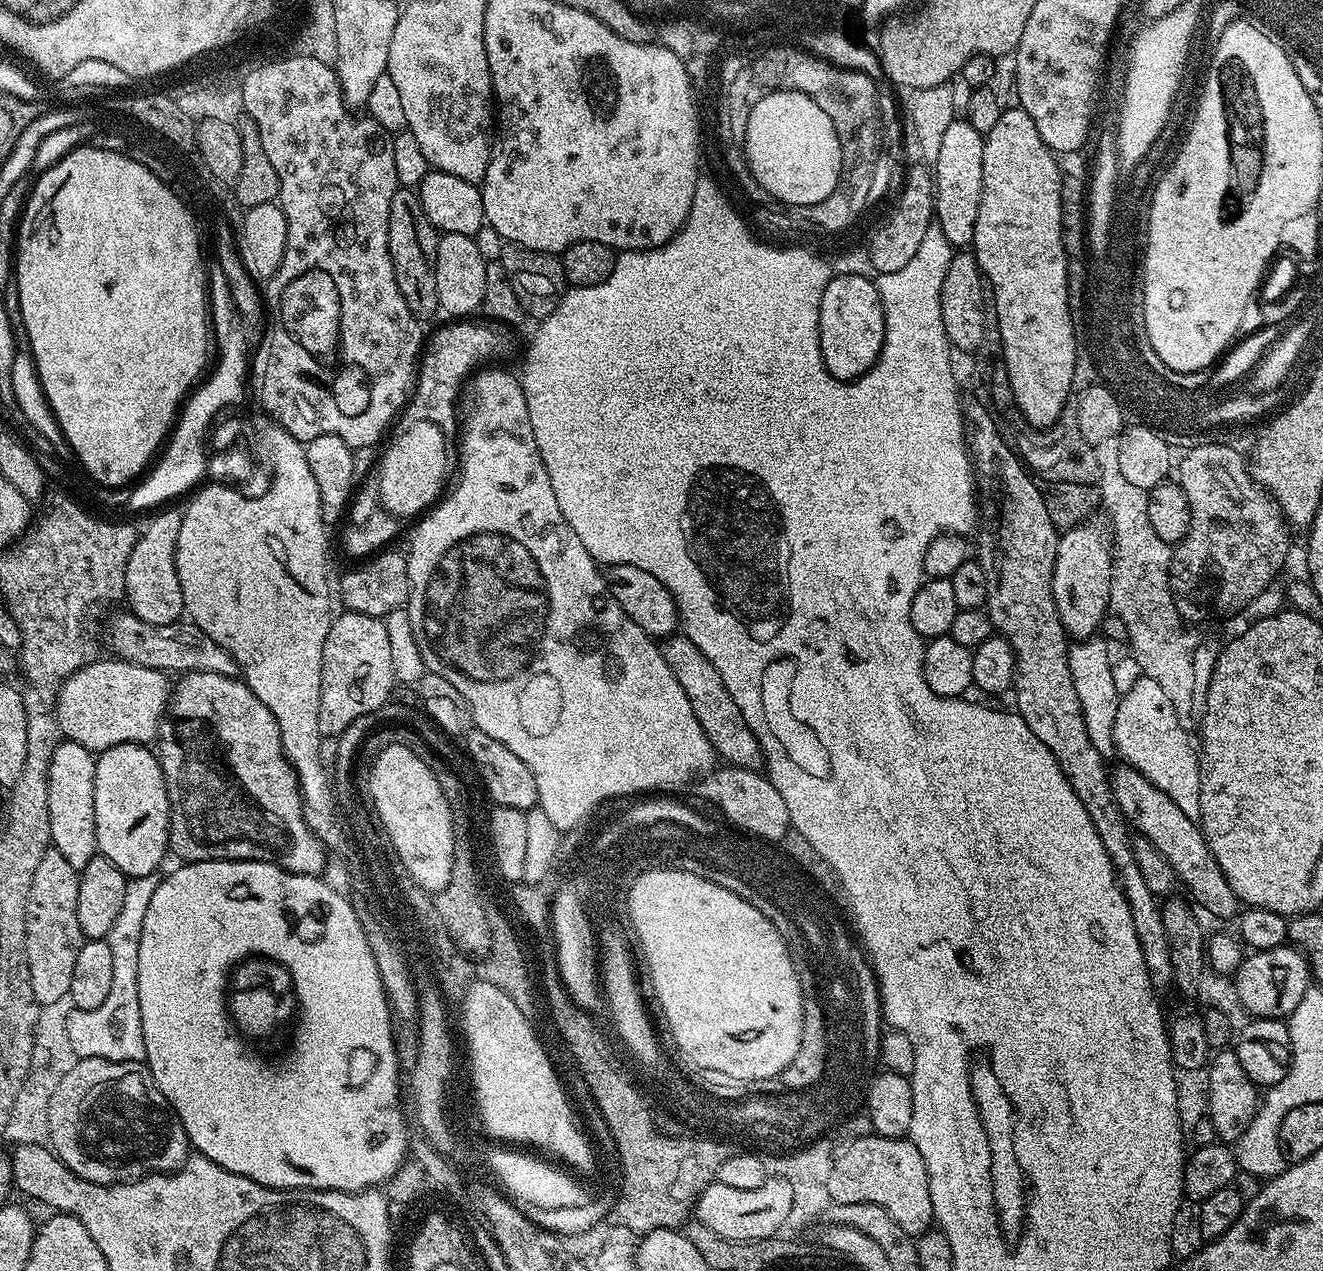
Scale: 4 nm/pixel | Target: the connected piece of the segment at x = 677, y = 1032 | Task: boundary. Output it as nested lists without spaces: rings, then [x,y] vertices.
[[[652,868],[648,872],[644,872],[632,884],[628,890],[628,897],[626,899],[626,907],[628,906],[628,916],[632,919],[632,928],[636,931],[636,936],[640,939],[640,948],[644,951],[644,960],[648,963],[648,976],[652,979],[652,988],[656,991],[656,1000],[660,1003],[660,1008],[664,1011],[664,1020],[668,1023],[667,1031],[676,1037],[678,1044],[683,1046],[684,1053],[693,1058],[699,1058],[701,1063],[709,1066],[718,1066],[719,1072],[732,1072],[733,1078],[746,1078],[749,1082],[760,1082],[760,1072],[768,1072],[768,1082],[775,1081],[782,1070],[786,1070],[790,1066],[790,1062],[794,1061],[798,1054],[800,1043],[802,1042],[802,1026],[804,1016],[804,995],[800,989],[800,979],[792,965],[792,959],[788,953],[788,947],[784,945],[784,939],[778,934],[778,930],[774,930],[774,926],[762,912],[754,906],[750,906],[750,902],[746,902],[738,894],[734,894],[730,890],[726,890],[722,886],[718,886],[712,878],[696,877],[692,873],[683,872],[680,869],[672,868]]]

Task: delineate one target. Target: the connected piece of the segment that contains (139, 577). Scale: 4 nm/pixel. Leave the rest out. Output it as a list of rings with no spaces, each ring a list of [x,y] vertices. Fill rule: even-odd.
[[[168,510],[157,511],[155,513],[157,516],[145,526],[144,532],[142,528],[142,531],[137,535],[136,545],[132,547],[124,571],[124,593],[126,601],[128,600],[127,607],[142,622],[153,626],[161,626],[160,624],[171,626],[185,615],[182,582],[178,582],[178,570],[176,569],[176,539],[178,538],[178,530],[182,530],[182,515],[179,511],[164,511]]]

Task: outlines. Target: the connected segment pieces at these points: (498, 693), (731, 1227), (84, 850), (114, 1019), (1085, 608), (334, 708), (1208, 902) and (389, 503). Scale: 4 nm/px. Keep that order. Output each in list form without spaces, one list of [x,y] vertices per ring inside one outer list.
[[[496,366],[481,367],[467,381],[462,396],[462,404],[468,409],[464,412],[464,425],[460,428],[460,481],[452,493],[449,491],[419,521],[421,524],[412,536],[412,549],[407,549],[409,590],[406,611],[410,626],[414,626],[414,638],[418,638],[418,650],[422,650],[425,669],[446,678],[446,682],[450,682],[450,686],[462,694],[467,711],[472,711],[472,720],[476,723],[473,725],[479,731],[502,742],[506,750],[514,750],[514,754],[518,754],[518,758],[530,766],[538,786],[538,806],[546,818],[550,818],[550,822],[560,828],[561,833],[568,834],[603,800],[611,796],[628,796],[631,792],[648,792],[651,788],[672,788],[675,784],[684,784],[699,776],[707,777],[717,767],[718,757],[698,718],[694,718],[694,710],[690,710],[690,698],[686,698],[686,690],[678,686],[678,678],[674,678],[670,666],[666,666],[666,658],[660,653],[660,644],[648,636],[646,630],[642,630],[642,626],[638,626],[638,622],[626,614],[626,610],[622,610],[608,588],[601,565],[589,554],[586,546],[582,546],[582,538],[570,530],[570,522],[566,522],[562,510],[558,510],[558,498],[554,498],[554,486],[550,486],[550,474],[546,474],[542,454],[534,442],[530,410],[526,406],[526,394],[520,385],[520,376],[492,367]]]
[[[779,1178],[768,1179],[755,1190],[734,1190],[734,1186],[714,1182],[696,1201],[694,1216],[727,1240],[767,1240],[775,1237],[788,1219],[793,1219],[792,1191],[787,1182]]]
[[[72,740],[57,744],[48,767],[48,813],[51,847],[70,866],[84,868],[98,855],[94,826],[94,770],[96,756]]]
[[[132,878],[128,880],[128,889],[122,902],[122,910],[118,910],[118,918],[114,918],[114,926],[110,926],[107,934],[110,955],[114,962],[114,983],[110,985],[110,995],[106,1002],[94,1010],[81,1012],[73,1010],[68,1014],[66,1034],[70,1034],[70,1046],[79,1059],[100,1058],[114,1062],[130,1063],[143,1061],[146,1046],[142,1038],[142,1014],[138,1002],[138,946],[142,942],[142,922],[146,922],[146,909],[150,907],[150,898],[154,898],[154,890],[158,890],[160,880],[156,878]]]
[[[1087,519],[1076,524],[1067,531],[1059,533],[1056,542],[1056,557],[1054,558],[1054,578],[1052,593],[1060,621],[1065,632],[1072,638],[1088,638],[1101,627],[1105,617],[1110,612],[1110,582],[1112,581],[1112,557],[1114,555],[1114,536],[1109,525],[1104,520],[1092,522]]]
[[[341,611],[333,619],[322,650],[321,705],[318,730],[321,737],[339,738],[355,719],[389,703],[394,677],[390,666],[390,638],[379,616]]]
[[[1125,762],[1118,763],[1110,772],[1112,793],[1116,805],[1122,810],[1125,820],[1139,835],[1145,836],[1151,844],[1170,862],[1176,871],[1177,881],[1188,887],[1188,892],[1209,912],[1220,920],[1228,920],[1241,911],[1242,902],[1234,894],[1230,882],[1222,872],[1222,866],[1213,858],[1212,851],[1197,821],[1190,819],[1175,805],[1158,786],[1143,776],[1136,768]]]
[[[420,419],[424,420],[410,425],[388,449],[383,449],[382,459],[378,464],[380,501],[383,502],[384,509],[397,518],[416,515],[419,517],[425,510],[431,509],[445,491],[444,475],[448,472],[448,440],[444,437],[443,430],[436,425],[435,419]]]

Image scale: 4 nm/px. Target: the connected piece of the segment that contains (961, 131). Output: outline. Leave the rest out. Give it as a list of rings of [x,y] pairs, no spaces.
[[[957,118],[950,122],[950,126],[946,126],[946,134],[942,138],[942,146],[938,150],[938,158],[934,165],[934,191],[936,193],[936,210],[934,213],[935,223],[942,226],[942,234],[946,234],[946,242],[952,244],[953,249],[964,250],[969,247],[974,238],[974,222],[978,222],[978,206],[982,202],[982,150],[984,149],[985,133],[974,130],[972,123],[967,118]]]

